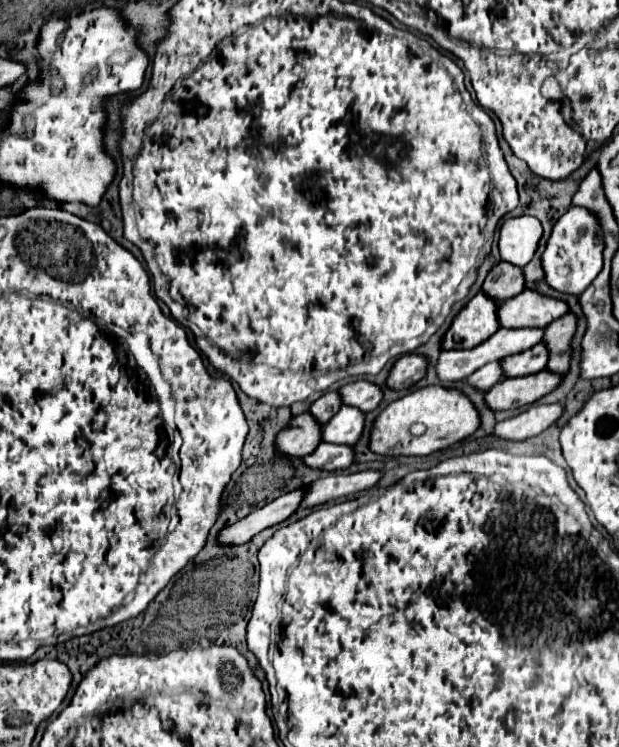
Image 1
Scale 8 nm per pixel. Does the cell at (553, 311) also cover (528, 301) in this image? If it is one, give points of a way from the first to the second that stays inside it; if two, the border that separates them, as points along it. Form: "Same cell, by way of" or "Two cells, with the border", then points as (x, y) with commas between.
Same cell, by way of (537, 311)

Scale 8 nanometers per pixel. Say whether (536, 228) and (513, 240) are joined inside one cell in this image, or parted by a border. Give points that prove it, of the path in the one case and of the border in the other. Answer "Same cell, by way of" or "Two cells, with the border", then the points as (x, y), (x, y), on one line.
Same cell, by way of (524, 234)

